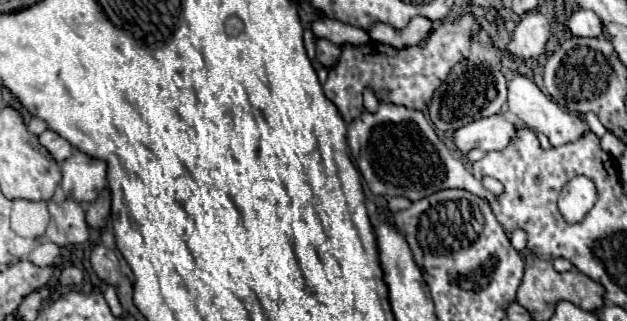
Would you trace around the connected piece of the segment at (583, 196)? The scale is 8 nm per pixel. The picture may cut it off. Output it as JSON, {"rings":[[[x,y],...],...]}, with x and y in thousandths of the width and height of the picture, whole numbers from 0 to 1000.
{"rings":[[[936,551],[911,558],[892,614],[892,657],[904,695],[927,695],[952,632],[949,570]]]}

